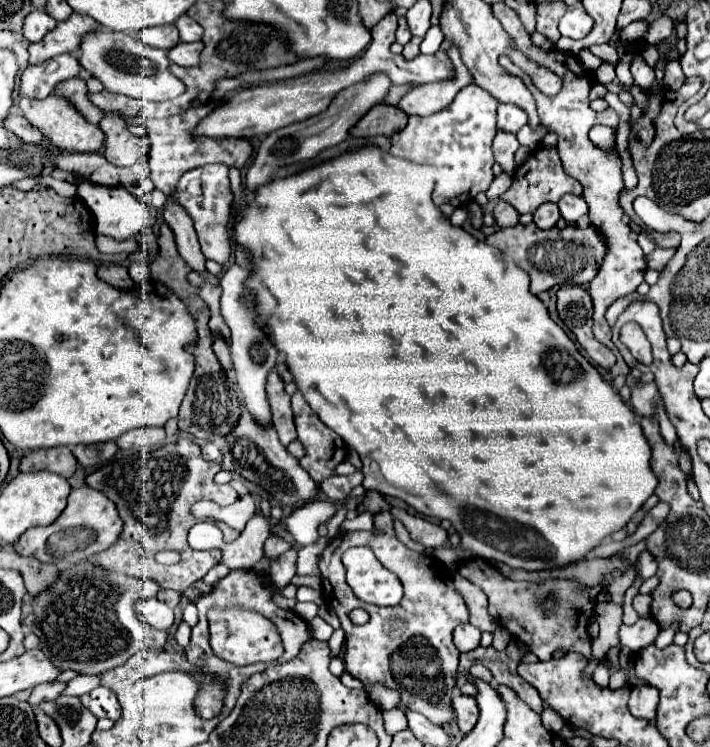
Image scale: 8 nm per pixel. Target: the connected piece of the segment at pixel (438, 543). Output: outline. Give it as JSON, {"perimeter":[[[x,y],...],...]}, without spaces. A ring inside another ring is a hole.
{"perimeter":[[[394,509],[394,513],[396,513],[396,519],[400,519],[404,523],[408,533],[412,535],[412,539],[422,543],[426,549],[438,549],[448,541],[448,533],[440,525],[430,523],[418,515],[410,515],[404,509]]]}

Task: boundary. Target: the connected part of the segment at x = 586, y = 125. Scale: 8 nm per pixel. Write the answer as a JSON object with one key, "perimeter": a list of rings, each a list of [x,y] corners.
{"perimeter":[[[494,3],[492,5],[492,11],[494,11],[494,17],[502,23],[504,31],[512,37],[514,45],[518,51],[522,51],[530,61],[550,69],[552,73],[558,73],[558,77],[562,79],[562,91],[558,95],[544,95],[540,93],[540,89],[530,81],[528,73],[524,73],[518,65],[514,65],[510,61],[508,55],[502,55],[500,57],[500,65],[520,77],[526,87],[532,91],[534,99],[536,99],[536,105],[538,105],[538,117],[540,117],[540,123],[544,123],[550,131],[556,131],[558,133],[558,155],[560,155],[560,161],[562,161],[562,167],[564,171],[578,179],[584,187],[584,199],[590,207],[590,221],[594,225],[598,225],[600,233],[606,237],[606,243],[610,245],[610,253],[606,255],[606,261],[602,263],[602,269],[598,271],[598,277],[594,277],[594,281],[590,283],[590,297],[592,297],[592,303],[594,303],[594,337],[604,343],[614,355],[616,355],[616,363],[614,367],[610,369],[610,375],[628,375],[630,369],[628,365],[624,363],[622,355],[618,353],[618,349],[614,347],[614,343],[610,341],[610,325],[604,317],[606,309],[620,297],[626,297],[630,293],[636,291],[636,287],[644,281],[644,271],[646,271],[646,259],[644,259],[644,253],[642,249],[638,247],[636,239],[630,237],[630,227],[622,223],[622,209],[618,205],[618,193],[624,189],[624,181],[622,181],[622,159],[620,159],[620,153],[616,147],[610,147],[610,149],[600,149],[596,147],[590,139],[588,139],[588,131],[594,127],[594,125],[606,125],[606,127],[612,127],[612,129],[618,129],[618,113],[614,109],[606,109],[602,113],[596,113],[588,107],[588,89],[590,89],[590,75],[588,71],[584,71],[582,63],[570,55],[570,53],[560,53],[560,51],[544,51],[540,47],[536,47],[530,39],[530,35],[524,31],[518,15],[506,7],[504,3]]]}

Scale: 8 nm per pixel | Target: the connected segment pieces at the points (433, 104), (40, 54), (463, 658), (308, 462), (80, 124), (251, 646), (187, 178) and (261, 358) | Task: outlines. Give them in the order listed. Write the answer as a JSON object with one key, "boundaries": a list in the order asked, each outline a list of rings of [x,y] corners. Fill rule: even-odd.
{"boundaries":[[[[450,49],[448,57],[454,65],[454,77],[444,79],[444,81],[436,81],[436,83],[426,83],[426,85],[412,89],[398,103],[398,107],[404,113],[408,113],[408,115],[432,115],[432,113],[440,111],[440,107],[448,107],[454,101],[454,97],[458,95],[458,91],[472,83],[470,71],[466,69],[466,65],[462,65],[462,61],[458,57],[458,49]]],[[[72,13],[70,19],[58,23],[58,27],[54,31],[50,31],[42,41],[32,43],[28,47],[30,51],[30,65],[40,65],[56,55],[62,53],[72,53],[78,49],[82,37],[86,33],[90,33],[94,29],[94,25],[98,25],[92,17],[84,17],[80,13]]],[[[514,641],[514,647],[508,645],[504,651],[496,651],[494,647],[478,647],[474,651],[460,655],[460,667],[470,669],[474,663],[482,663],[484,667],[488,667],[492,671],[494,681],[498,685],[506,685],[506,687],[514,689],[524,703],[528,703],[536,713],[542,713],[542,699],[540,699],[538,691],[528,681],[524,681],[516,671],[520,657],[526,651],[528,649],[516,641]]],[[[296,391],[292,397],[292,411],[294,411],[294,423],[298,431],[298,441],[304,445],[304,457],[300,459],[302,469],[306,469],[312,479],[318,483],[326,477],[336,475],[336,467],[342,455],[342,447],[338,445],[338,435],[328,429],[306,405],[302,393]]],[[[46,97],[42,101],[36,99],[20,99],[20,109],[28,123],[38,129],[50,147],[66,153],[98,153],[104,145],[104,133],[98,125],[88,123],[76,109],[68,105],[68,101],[60,97]]],[[[242,607],[234,609],[210,609],[210,643],[216,657],[222,657],[228,663],[238,667],[260,663],[260,661],[276,661],[282,655],[282,641],[274,625],[256,611],[248,611]]],[[[204,165],[186,171],[178,185],[174,187],[174,201],[184,207],[184,211],[192,217],[194,229],[198,233],[198,241],[202,247],[204,257],[214,259],[216,263],[224,265],[230,257],[230,239],[228,239],[228,219],[230,219],[230,205],[232,205],[232,191],[230,191],[230,181],[228,181],[228,167],[226,165]]],[[[232,265],[224,277],[220,279],[220,287],[222,287],[222,317],[226,321],[226,325],[232,331],[230,337],[230,353],[232,353],[232,361],[234,361],[234,369],[238,375],[238,387],[244,395],[246,401],[246,409],[250,409],[252,417],[256,417],[256,421],[260,425],[272,425],[270,421],[270,407],[266,401],[266,393],[264,393],[264,385],[266,385],[266,375],[268,371],[276,365],[278,359],[278,351],[270,345],[268,341],[268,333],[262,325],[254,325],[254,309],[250,303],[250,297],[246,303],[240,301],[240,297],[246,293],[244,289],[244,279],[248,277],[248,269],[242,269],[238,265]]]]}

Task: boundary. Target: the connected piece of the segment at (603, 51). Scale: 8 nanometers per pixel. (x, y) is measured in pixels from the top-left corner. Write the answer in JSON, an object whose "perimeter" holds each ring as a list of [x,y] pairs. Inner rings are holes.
{"perimeter":[[[594,45],[594,47],[590,47],[590,51],[594,55],[598,55],[602,61],[610,61],[610,63],[616,63],[618,61],[618,53],[610,45]]]}

